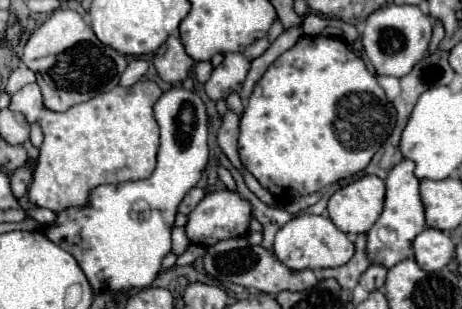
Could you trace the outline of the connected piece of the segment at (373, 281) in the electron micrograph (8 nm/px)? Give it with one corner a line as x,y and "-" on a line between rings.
370,266
362,278
360,278
360,286
368,292
374,292
374,290
380,290
384,286
384,280
386,280
386,268
378,268
378,266

